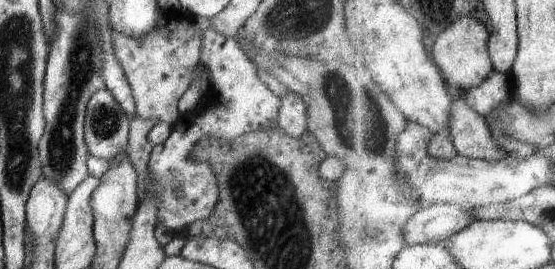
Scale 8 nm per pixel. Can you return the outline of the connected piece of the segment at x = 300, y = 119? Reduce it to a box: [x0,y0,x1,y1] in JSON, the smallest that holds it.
[278,90,307,138]

